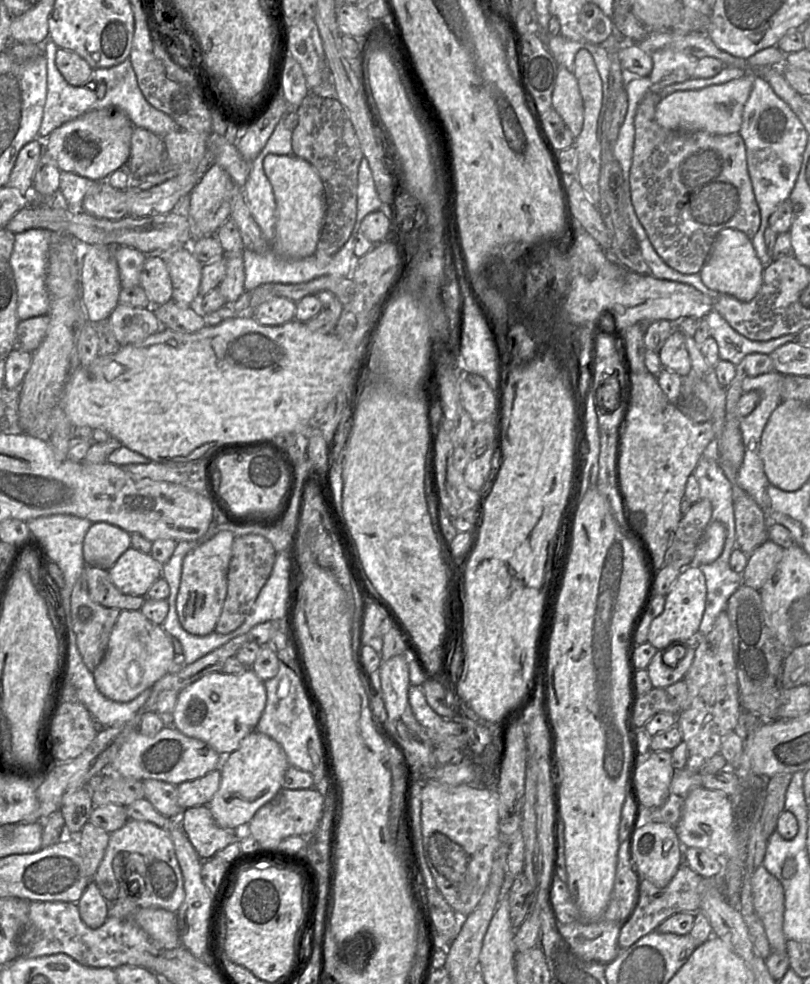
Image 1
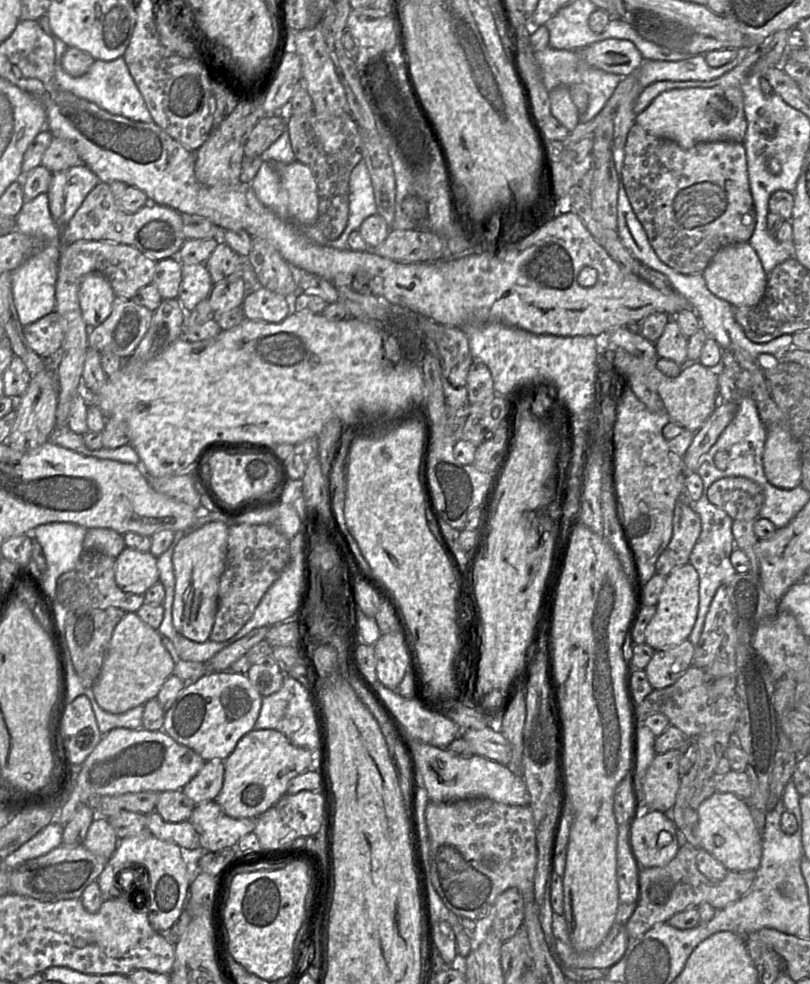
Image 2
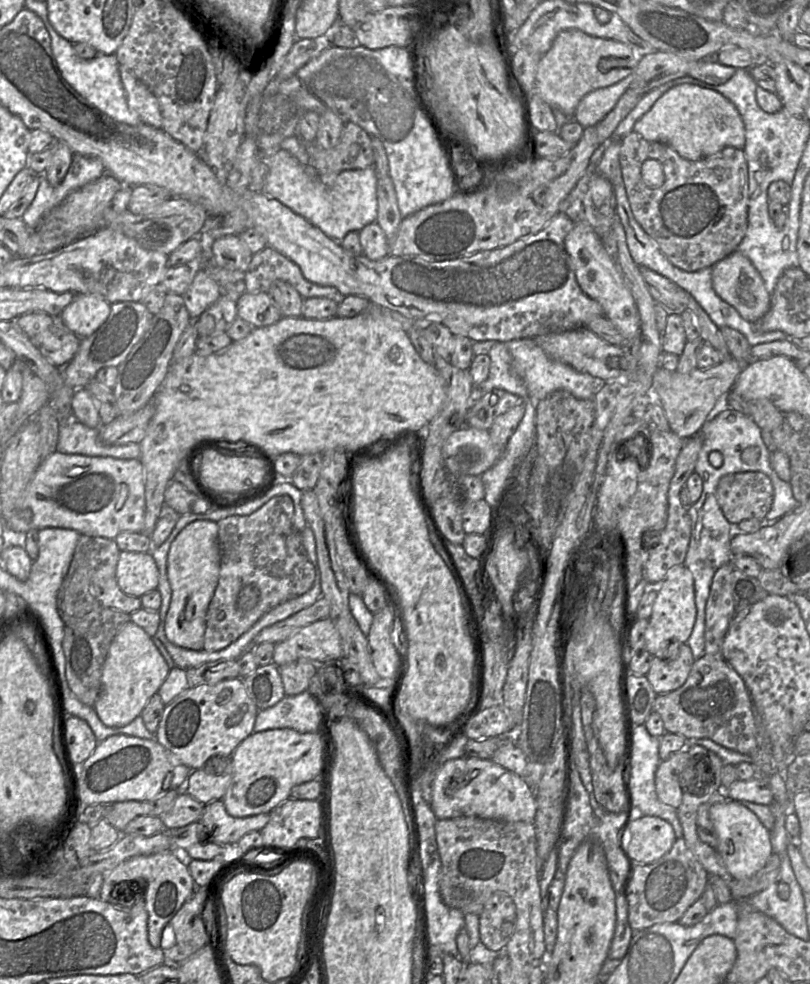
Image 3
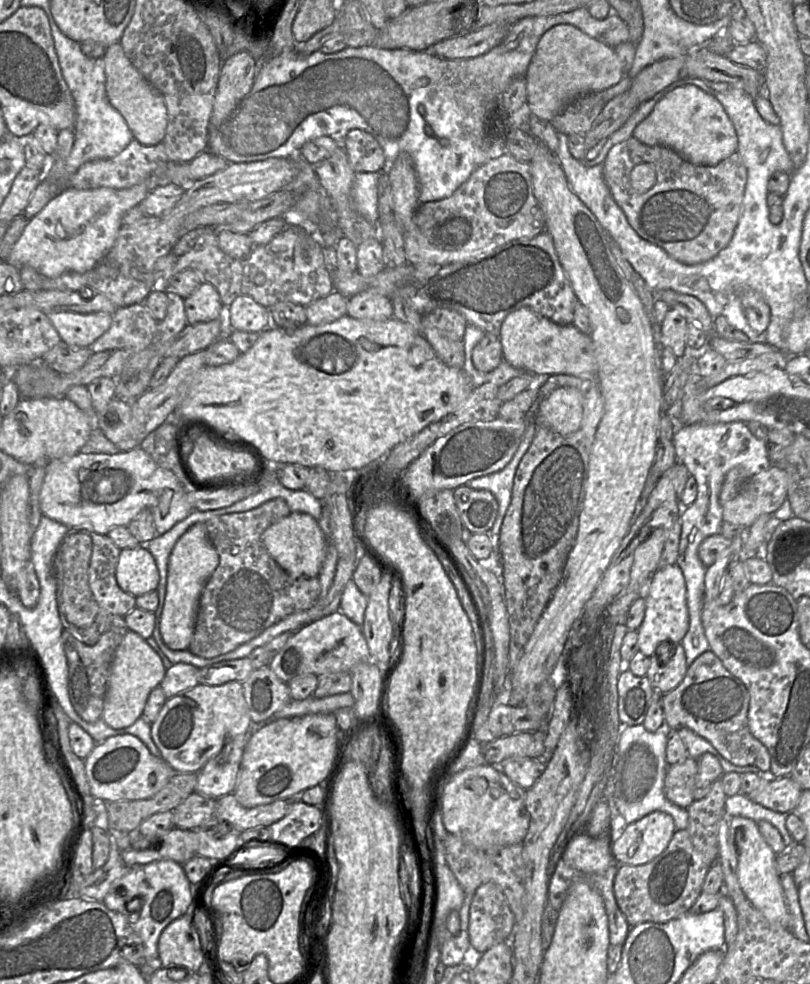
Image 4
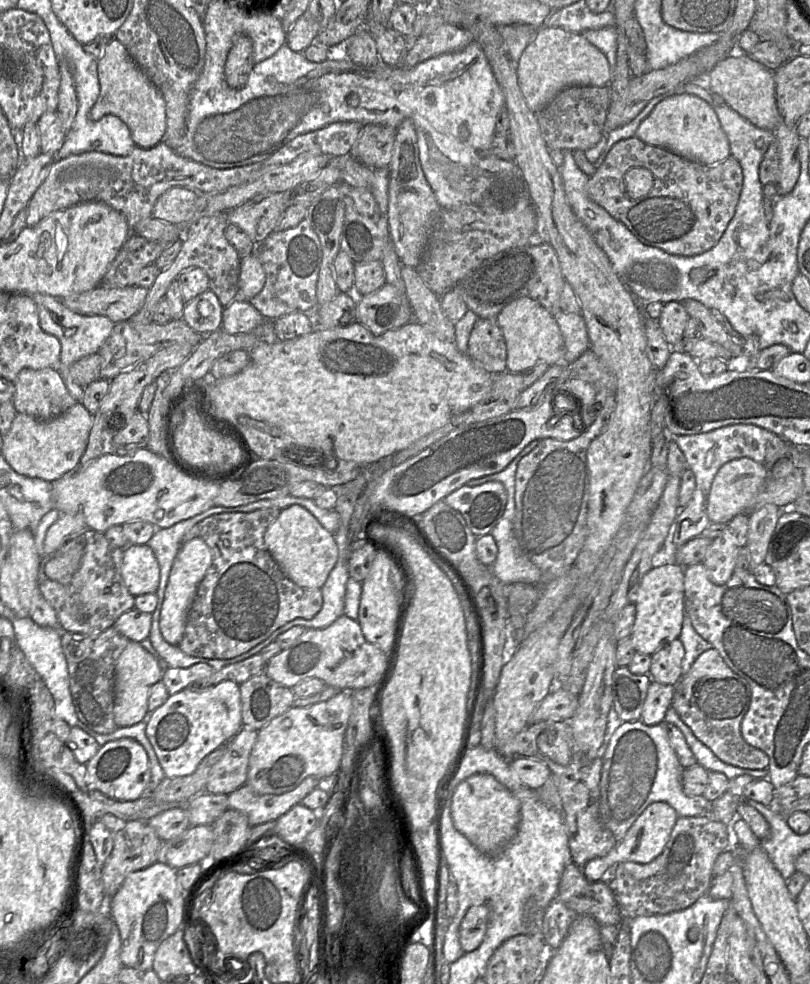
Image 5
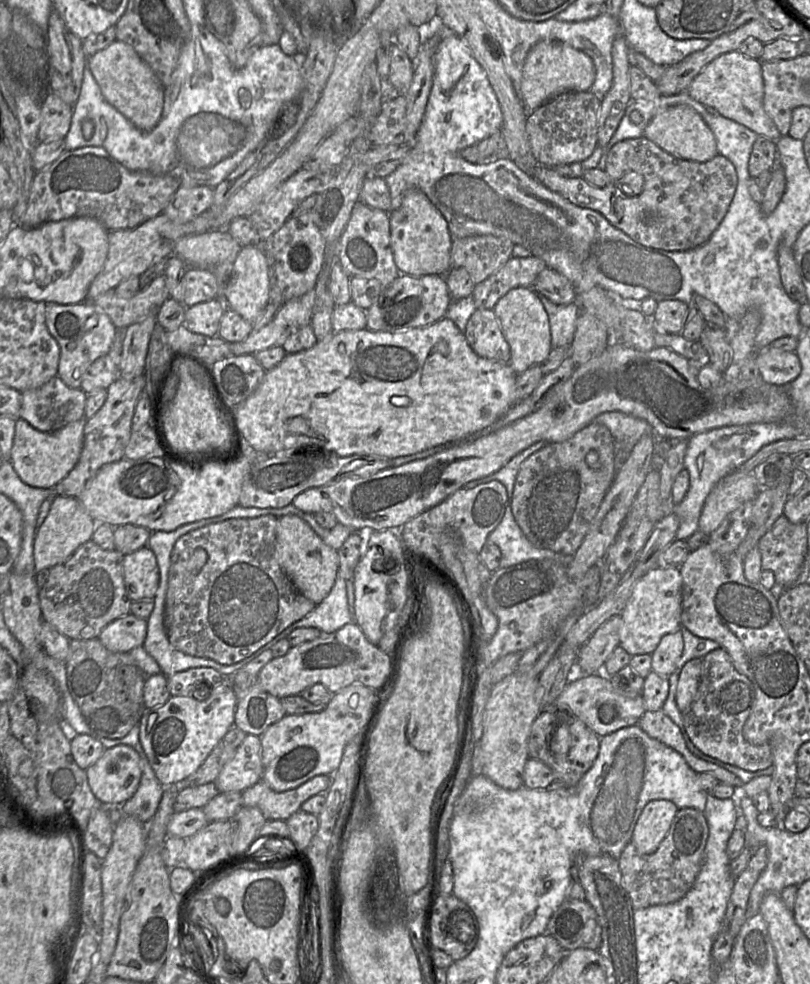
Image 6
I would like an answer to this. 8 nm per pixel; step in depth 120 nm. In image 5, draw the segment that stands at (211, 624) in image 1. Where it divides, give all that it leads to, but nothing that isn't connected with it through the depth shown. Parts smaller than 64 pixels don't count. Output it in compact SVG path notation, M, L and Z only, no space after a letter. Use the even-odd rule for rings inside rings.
M194 538L182 544L172 566L164 602L160 612L160 631L169 644L179 646L183 639L188 614L195 599L198 586L204 578L212 563L212 552L206 542L201 538Z

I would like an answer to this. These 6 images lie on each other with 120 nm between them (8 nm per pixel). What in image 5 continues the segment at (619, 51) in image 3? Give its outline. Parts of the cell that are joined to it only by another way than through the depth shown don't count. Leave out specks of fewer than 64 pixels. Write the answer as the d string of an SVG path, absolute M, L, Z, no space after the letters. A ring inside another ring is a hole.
M552 26L537 30L518 62L517 76L523 97L534 113L541 111L566 87L603 87L611 82L608 60L598 48L581 33Z

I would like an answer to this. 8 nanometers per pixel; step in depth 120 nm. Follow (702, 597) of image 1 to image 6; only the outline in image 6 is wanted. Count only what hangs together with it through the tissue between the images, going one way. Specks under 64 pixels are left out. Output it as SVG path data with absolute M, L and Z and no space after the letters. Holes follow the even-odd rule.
M655 567L633 586L631 595L620 613L619 646L630 656L652 654L666 634L681 628L682 576L679 567Z

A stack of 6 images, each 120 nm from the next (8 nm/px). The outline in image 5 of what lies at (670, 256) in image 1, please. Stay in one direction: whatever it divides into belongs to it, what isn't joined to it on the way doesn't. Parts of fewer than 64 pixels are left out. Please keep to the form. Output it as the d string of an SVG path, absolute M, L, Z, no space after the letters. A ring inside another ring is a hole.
M633 136L612 146L601 166L589 177L585 190L589 199L623 223L644 245L659 248L671 255L690 257L702 254L718 243L735 213L742 186L742 168L733 155L718 164L704 165L687 160L665 148L646 144ZM633 167L646 168L653 175L651 190L638 199L628 196L624 182L625 173Z

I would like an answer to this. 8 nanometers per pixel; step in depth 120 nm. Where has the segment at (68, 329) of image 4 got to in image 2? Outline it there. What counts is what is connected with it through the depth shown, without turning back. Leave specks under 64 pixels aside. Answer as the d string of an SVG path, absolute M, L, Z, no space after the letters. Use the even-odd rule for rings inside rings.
M98 272L90 273L80 281L79 306L82 318L90 329L99 326L111 314L115 298L109 281Z

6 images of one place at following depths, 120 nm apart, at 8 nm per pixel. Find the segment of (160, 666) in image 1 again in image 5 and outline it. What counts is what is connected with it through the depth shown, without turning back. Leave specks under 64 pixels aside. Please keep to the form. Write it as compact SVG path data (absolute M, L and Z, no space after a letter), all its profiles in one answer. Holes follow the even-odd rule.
M130 641L119 656L115 667L114 720L117 727L133 726L146 720L150 688L162 680L161 670L155 657L145 650L139 642Z

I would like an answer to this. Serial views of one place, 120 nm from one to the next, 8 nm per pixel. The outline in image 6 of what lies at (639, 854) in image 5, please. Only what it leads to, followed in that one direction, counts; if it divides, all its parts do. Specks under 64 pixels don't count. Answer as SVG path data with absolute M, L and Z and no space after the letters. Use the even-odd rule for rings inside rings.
M652 800L643 808L631 842L640 854L654 853L667 835L679 808L670 800Z

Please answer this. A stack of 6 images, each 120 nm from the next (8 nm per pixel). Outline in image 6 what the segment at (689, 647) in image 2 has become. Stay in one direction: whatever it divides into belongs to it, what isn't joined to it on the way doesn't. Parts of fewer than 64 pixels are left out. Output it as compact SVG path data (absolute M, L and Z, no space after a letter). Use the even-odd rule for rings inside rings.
M680 629L664 635L651 654L652 671L661 676L669 677L675 671L683 649L684 641Z

